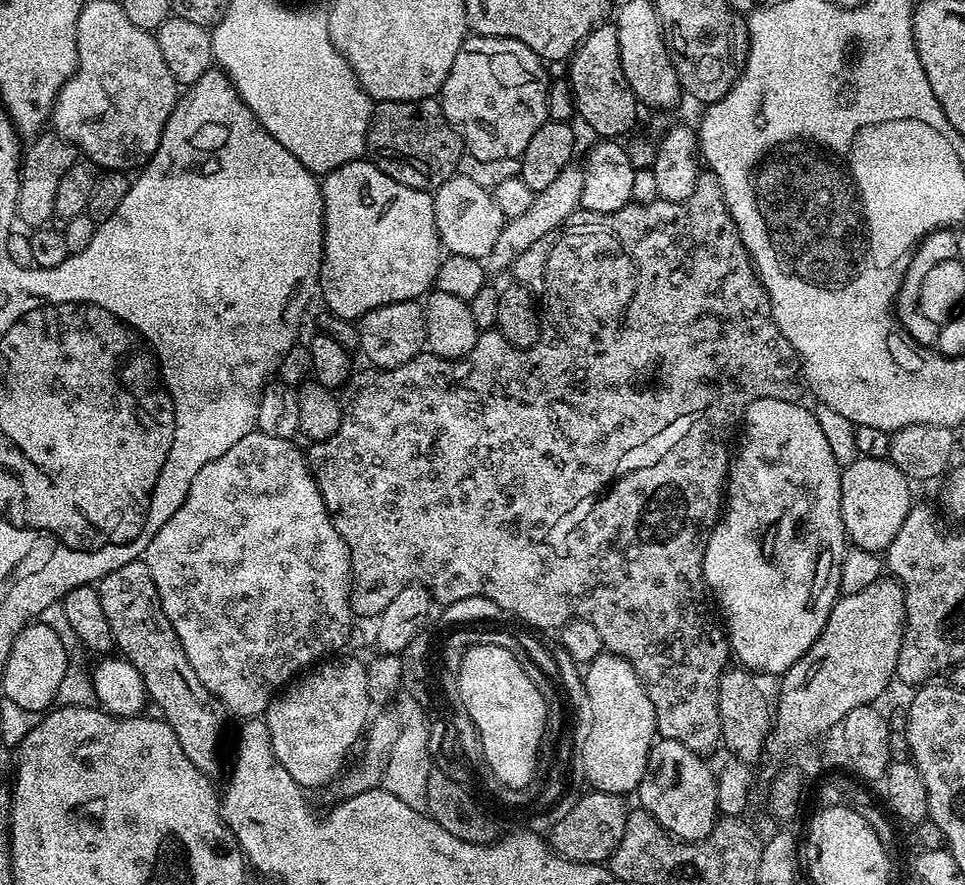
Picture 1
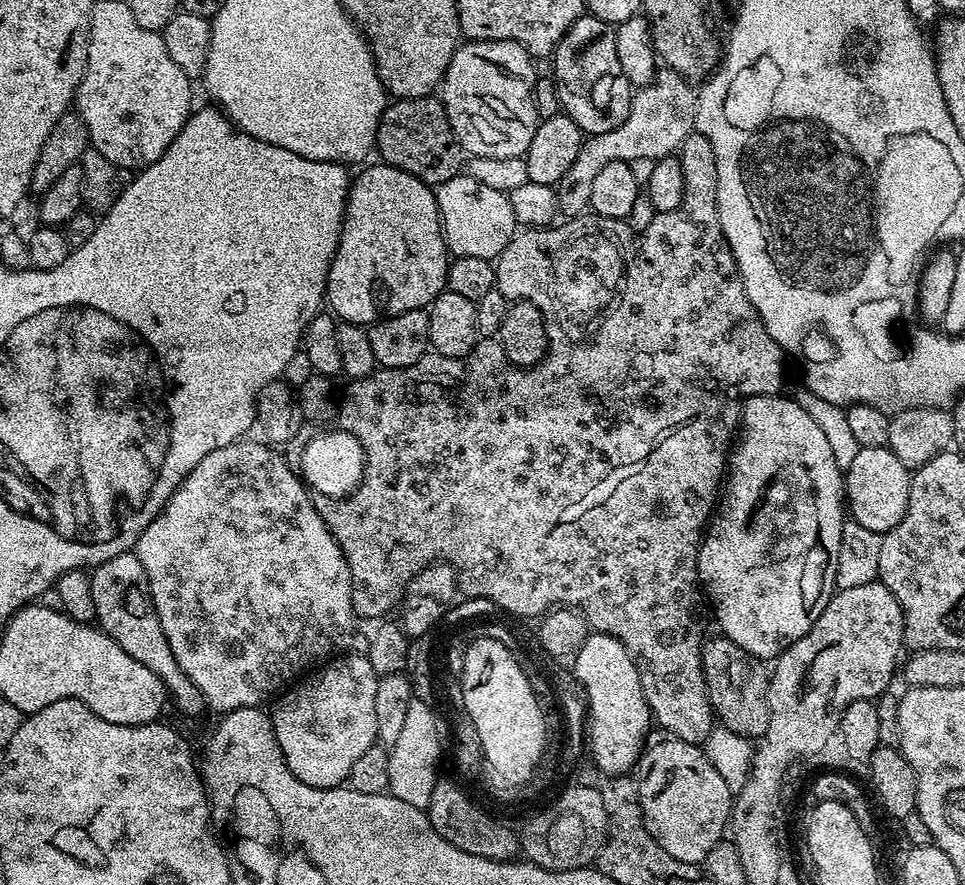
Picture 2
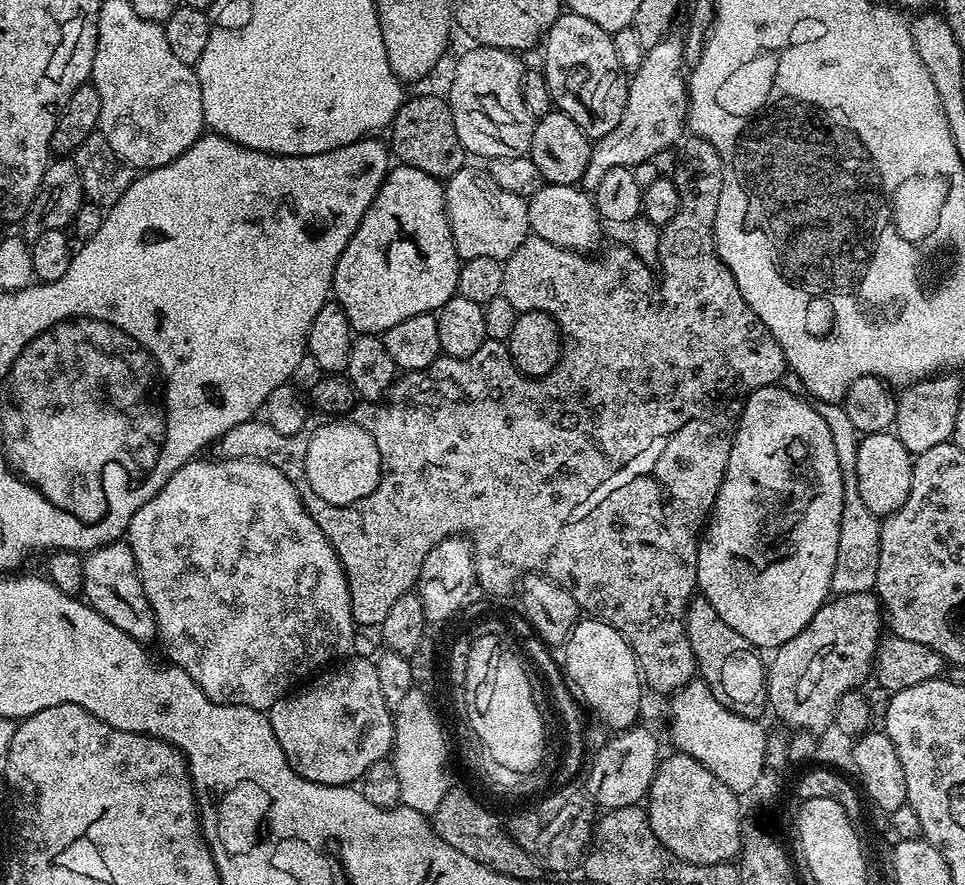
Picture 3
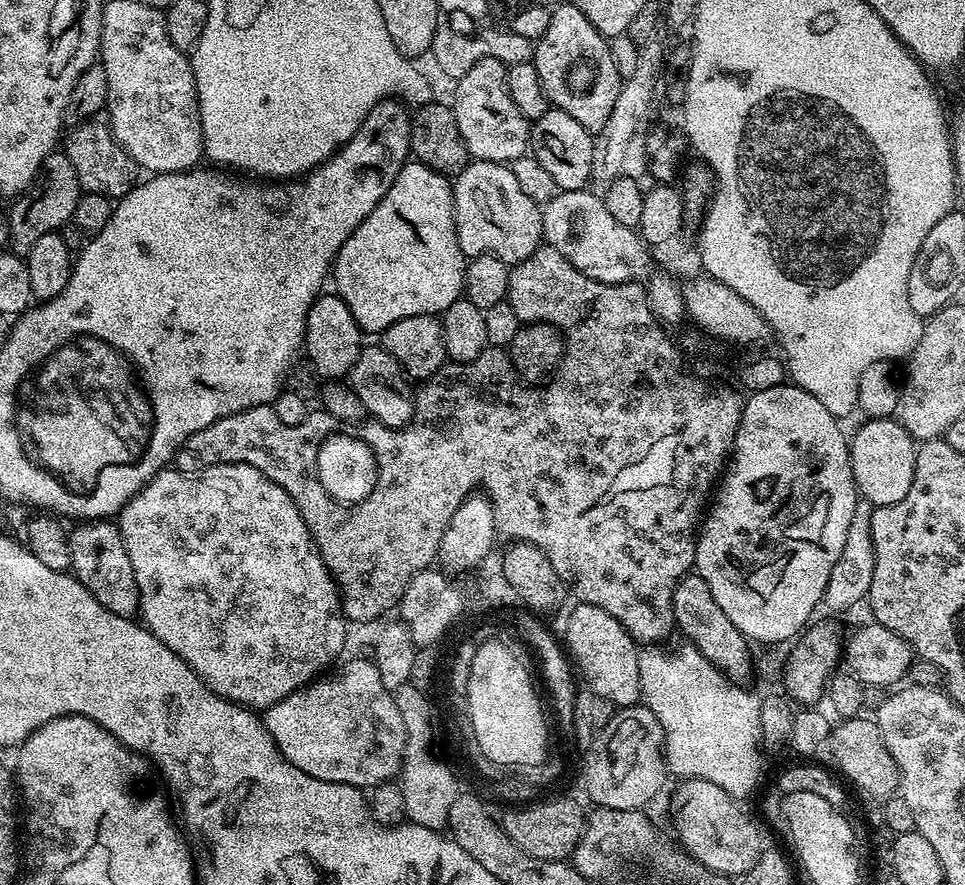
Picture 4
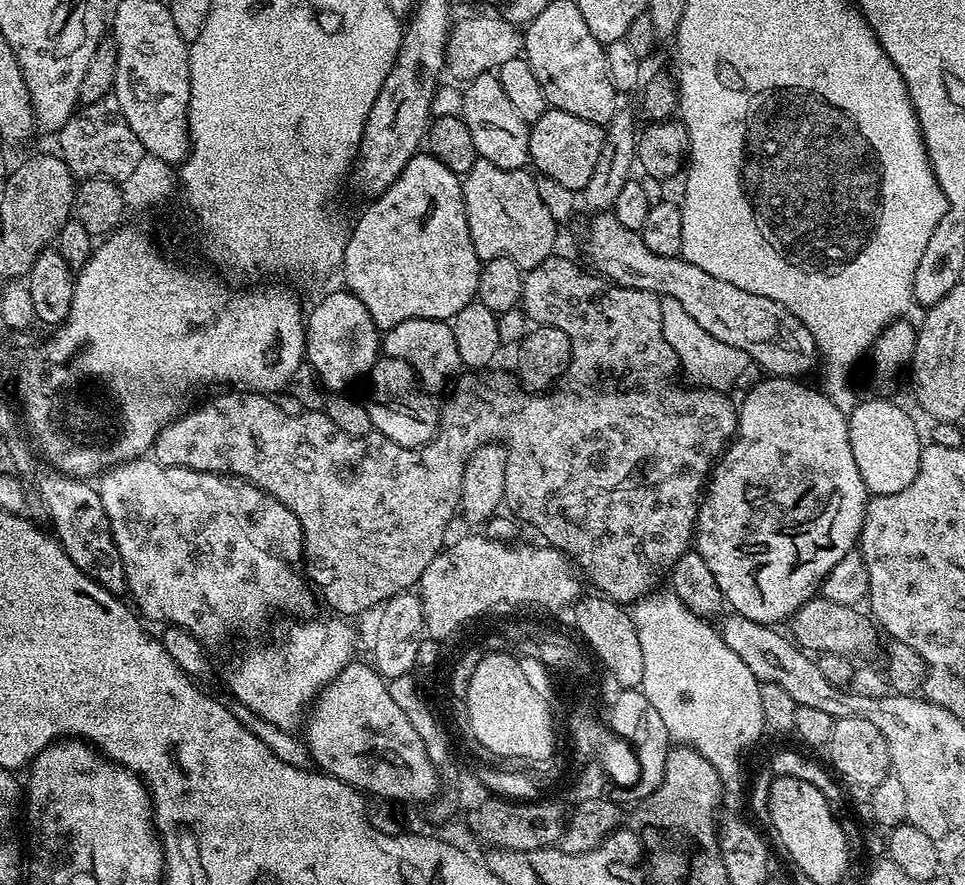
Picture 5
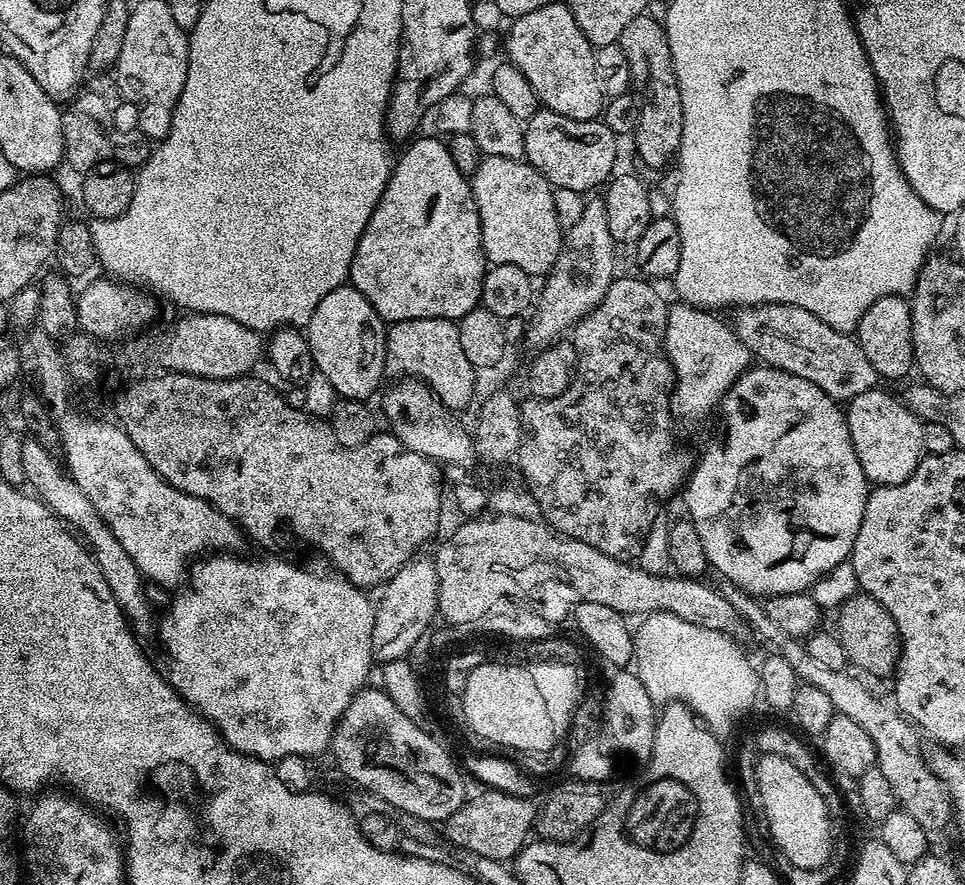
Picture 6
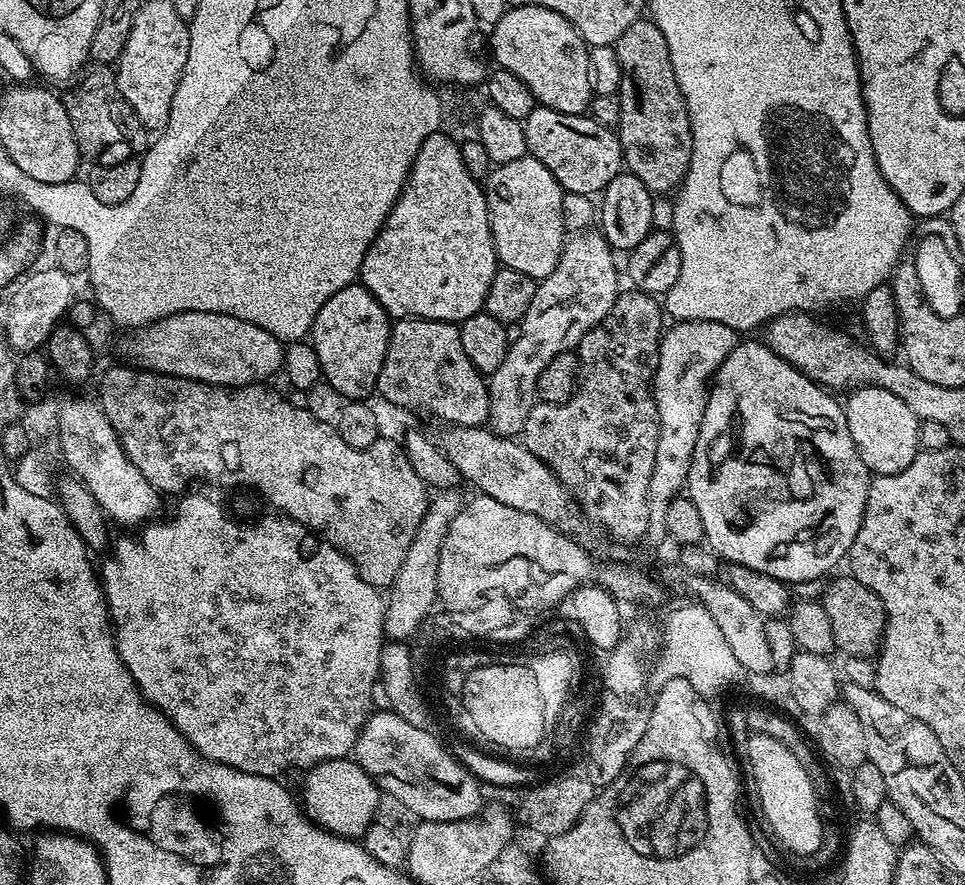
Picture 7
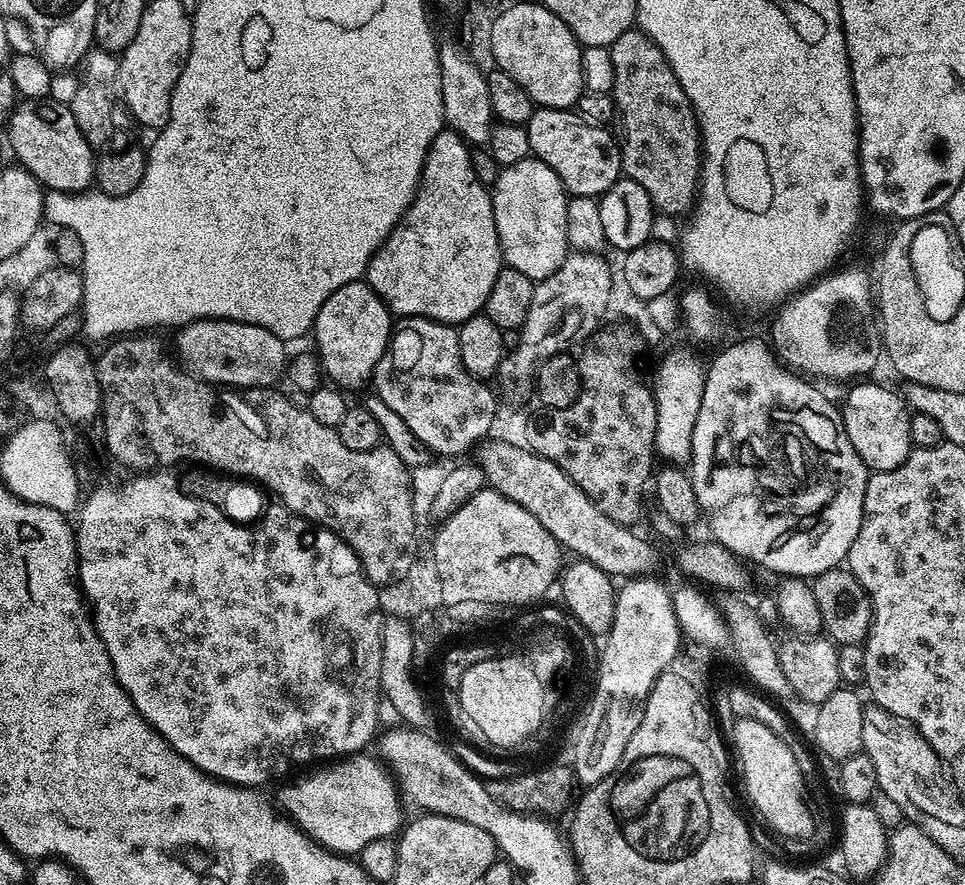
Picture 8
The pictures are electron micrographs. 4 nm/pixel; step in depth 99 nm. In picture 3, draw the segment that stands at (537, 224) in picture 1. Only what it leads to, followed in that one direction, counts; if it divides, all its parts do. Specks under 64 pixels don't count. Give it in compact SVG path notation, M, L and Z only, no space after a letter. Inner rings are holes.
M672 32L645 51L636 72L631 73L627 92L626 110L610 134L592 144L590 162L584 171L583 187L595 190L602 182L602 174L615 168L634 167L653 161L670 146L675 147L685 135L688 116L688 89L686 65L683 60L681 33Z

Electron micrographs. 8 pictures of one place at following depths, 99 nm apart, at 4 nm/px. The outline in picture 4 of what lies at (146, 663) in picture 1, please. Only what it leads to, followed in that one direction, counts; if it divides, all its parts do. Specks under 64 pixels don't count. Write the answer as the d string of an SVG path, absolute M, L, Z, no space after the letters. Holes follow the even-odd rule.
M105 518L80 522L73 528L68 532L72 575L106 606L106 610L119 616L135 617L140 610L138 582L134 582L134 566L130 566L130 554L126 554L119 527Z

